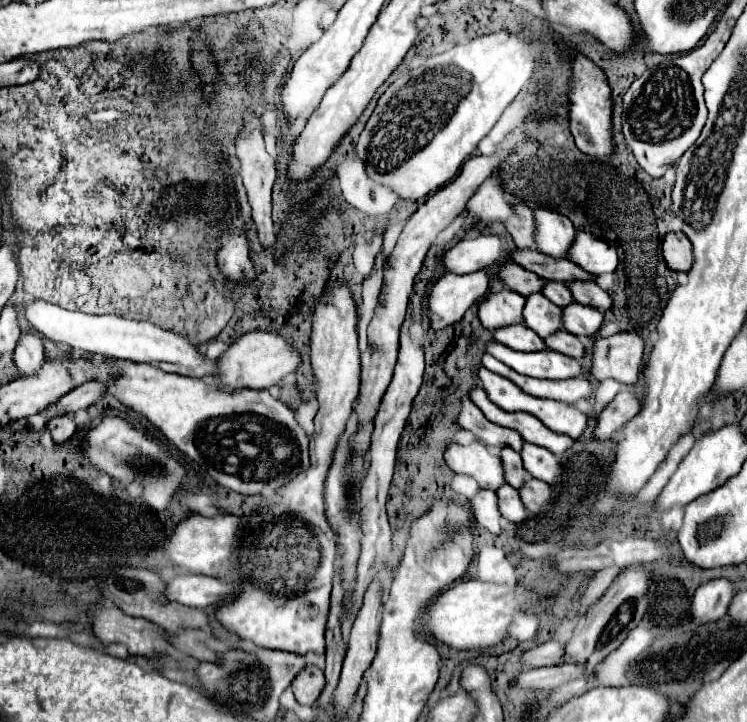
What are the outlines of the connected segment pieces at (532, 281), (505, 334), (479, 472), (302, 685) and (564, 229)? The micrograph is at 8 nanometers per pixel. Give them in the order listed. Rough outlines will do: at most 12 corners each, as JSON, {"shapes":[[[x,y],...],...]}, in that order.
{"shapes":[[[514,261],[496,275],[516,293],[542,291],[542,279]],[[526,325],[492,331],[494,339],[516,351],[546,349]],[[450,443],[444,461],[482,489],[504,483],[498,455],[486,445]],[[308,663],[292,683],[300,705],[314,705],[324,673]],[[534,209],[536,247],[566,257],[576,229],[568,217]]]}

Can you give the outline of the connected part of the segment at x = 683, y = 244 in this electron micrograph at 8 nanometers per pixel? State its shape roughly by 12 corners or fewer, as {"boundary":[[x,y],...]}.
{"boundary":[[682,231],[662,241],[662,257],[672,271],[692,267],[692,245]]}

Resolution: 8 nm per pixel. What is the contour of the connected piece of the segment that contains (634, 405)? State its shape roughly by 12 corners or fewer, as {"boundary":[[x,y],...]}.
{"boundary":[[620,393],[600,413],[594,439],[610,439],[638,411],[632,393]]}

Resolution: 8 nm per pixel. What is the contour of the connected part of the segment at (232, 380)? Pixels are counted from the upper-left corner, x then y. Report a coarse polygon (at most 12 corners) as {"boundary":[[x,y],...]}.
{"boundary":[[244,333],[222,357],[218,387],[268,389],[300,365],[280,335]]}

